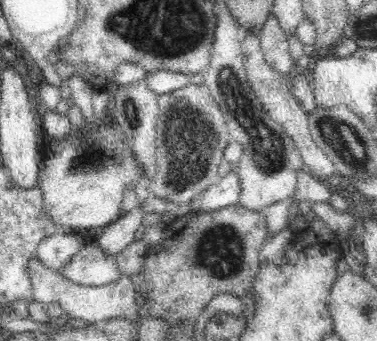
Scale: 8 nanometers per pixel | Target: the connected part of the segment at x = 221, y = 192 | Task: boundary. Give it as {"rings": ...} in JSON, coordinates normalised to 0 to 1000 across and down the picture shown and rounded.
{"rings":[[[623,496],[541,554],[501,595],[501,613],[541,622],[607,607],[629,598],[634,566],[639,566],[639,534]]]}

